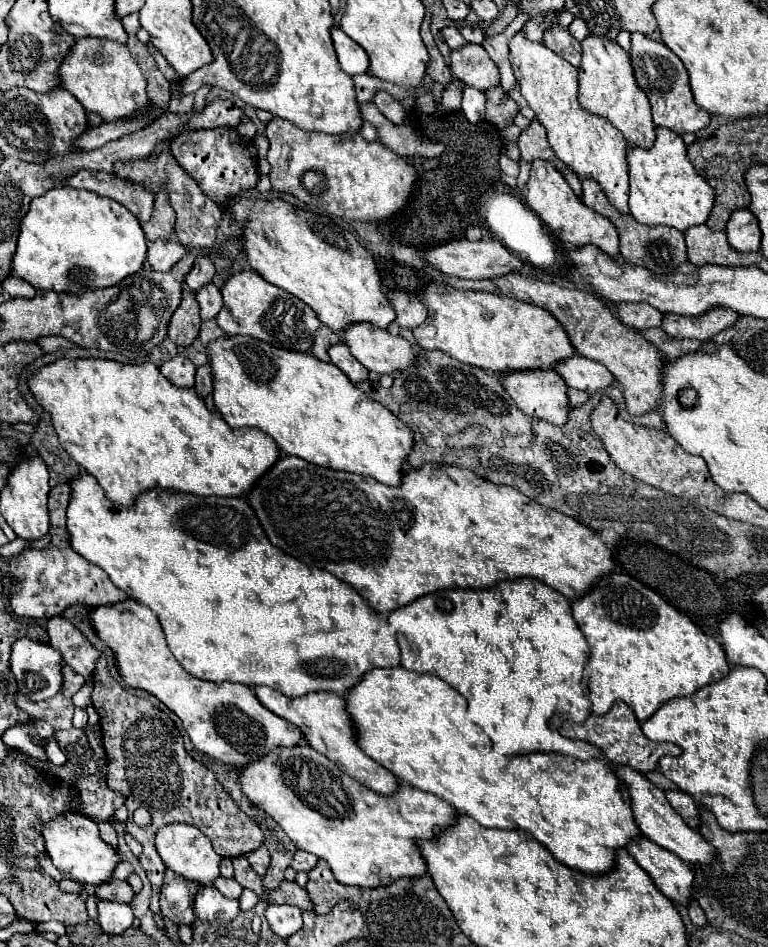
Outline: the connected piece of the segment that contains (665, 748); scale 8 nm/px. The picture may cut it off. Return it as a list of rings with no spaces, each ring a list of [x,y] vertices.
[[[614,703],[612,709],[606,715],[592,715],[586,723],[576,725],[572,721],[566,721],[560,729],[560,733],[564,737],[574,737],[574,739],[582,739],[590,745],[596,745],[614,765],[624,765],[630,767],[638,773],[650,773],[656,769],[658,759],[664,755],[680,755],[678,745],[670,745],[670,743],[654,743],[650,739],[646,739],[646,735],[640,729],[640,723],[634,715],[634,711],[626,705],[626,703]]]

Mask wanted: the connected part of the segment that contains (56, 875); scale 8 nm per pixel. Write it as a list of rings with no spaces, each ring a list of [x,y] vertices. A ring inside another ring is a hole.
[[[40,854],[38,863],[40,867],[56,881],[59,882],[62,880],[62,874],[56,869],[56,867],[54,867],[52,861],[47,855]]]

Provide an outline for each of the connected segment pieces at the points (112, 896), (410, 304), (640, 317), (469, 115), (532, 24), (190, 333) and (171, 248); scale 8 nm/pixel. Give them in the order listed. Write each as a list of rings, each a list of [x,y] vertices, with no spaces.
[[[110,879],[110,881],[102,883],[102,885],[98,885],[94,895],[98,899],[108,899],[108,901],[118,901],[118,903],[130,903],[132,897],[134,897],[134,891],[132,891],[132,887],[126,881]]]
[[[396,291],[396,293],[388,293],[388,297],[390,297],[390,303],[396,309],[396,319],[388,329],[392,335],[398,335],[402,327],[416,329],[418,325],[422,325],[426,321],[428,309],[422,305],[422,301],[416,295]]]
[[[618,303],[616,311],[622,323],[640,331],[650,329],[650,327],[660,327],[664,319],[664,315],[648,303]]]
[[[464,87],[464,95],[462,95],[462,111],[466,113],[466,119],[472,123],[478,123],[480,119],[484,119],[486,113],[486,95],[474,87]]]
[[[548,13],[544,17],[532,17],[530,21],[526,21],[526,25],[522,27],[522,33],[526,35],[526,39],[530,41],[542,41],[542,33],[546,29],[546,25],[550,25],[550,21],[558,21],[556,13]]]
[[[186,291],[182,295],[182,303],[174,311],[170,327],[168,327],[168,337],[178,347],[192,345],[194,339],[198,337],[198,331],[200,331],[200,315],[198,315],[198,311],[200,309],[198,309],[198,301],[196,301],[194,293]]]
[[[148,241],[148,263],[154,271],[170,269],[178,259],[182,259],[182,255],[186,255],[186,247],[176,241]]]

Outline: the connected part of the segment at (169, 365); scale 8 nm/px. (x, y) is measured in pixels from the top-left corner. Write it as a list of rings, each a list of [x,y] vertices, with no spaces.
[[[176,355],[166,361],[160,371],[176,385],[176,387],[192,387],[194,385],[194,363],[188,357]]]

